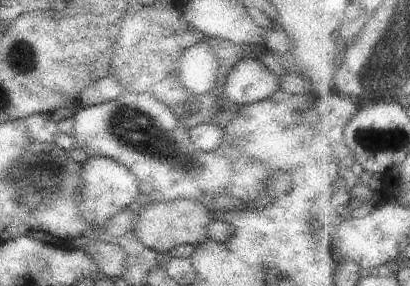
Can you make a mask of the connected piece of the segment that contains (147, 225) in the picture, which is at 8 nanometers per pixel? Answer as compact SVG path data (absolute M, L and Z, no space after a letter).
M178 198L169 202L152 200L138 211L135 232L144 245L151 247L163 256L182 243L190 243L197 247L206 239L210 239L209 225L214 220L215 218L203 202L190 198Z

